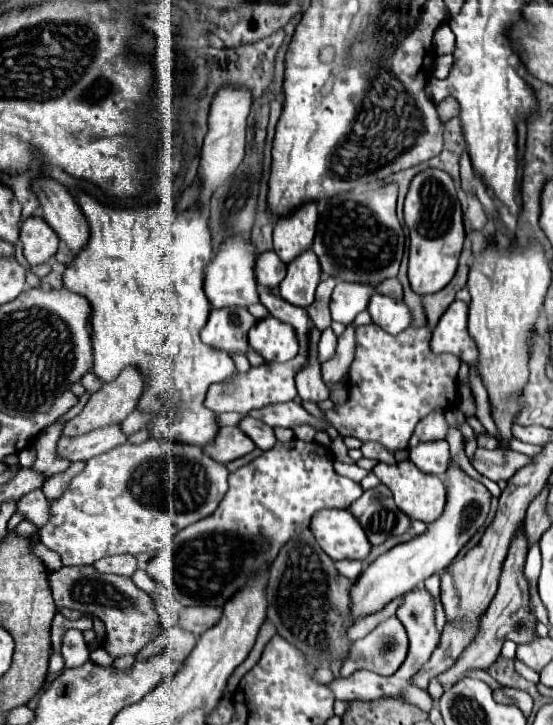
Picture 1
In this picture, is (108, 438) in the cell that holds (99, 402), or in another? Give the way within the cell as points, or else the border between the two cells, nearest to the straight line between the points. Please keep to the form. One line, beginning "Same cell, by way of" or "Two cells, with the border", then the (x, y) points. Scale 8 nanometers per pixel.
Two cells, with the border (63, 437), (78, 437), (79, 435), (90, 433), (91, 431), (103, 429), (103, 427), (109, 425), (117, 425), (117, 423), (120, 423)

